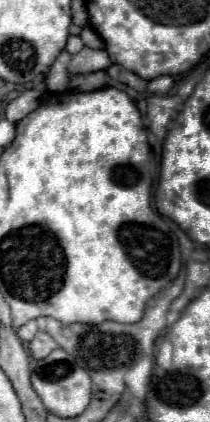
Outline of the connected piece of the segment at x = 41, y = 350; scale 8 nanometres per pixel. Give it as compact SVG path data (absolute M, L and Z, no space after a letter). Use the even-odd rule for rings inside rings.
M38 332L32 340L30 340L30 344L28 344L28 348L30 348L30 354L32 354L32 358L36 358L36 360L40 360L40 358L44 358L44 356L48 356L54 348L58 348L58 344L46 334L46 332Z

